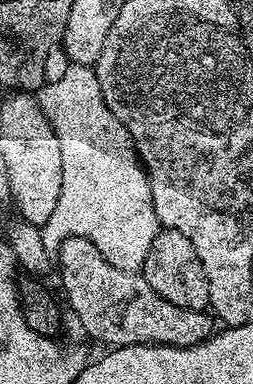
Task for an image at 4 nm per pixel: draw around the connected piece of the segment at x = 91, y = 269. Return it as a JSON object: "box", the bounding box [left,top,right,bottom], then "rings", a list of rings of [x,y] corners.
{"box":[57,238,213,347],"rings":[[[70,238],[60,244],[57,251],[57,275],[58,274],[59,282],[63,285],[63,294],[67,297],[67,302],[71,305],[71,310],[75,313],[76,320],[83,325],[83,330],[89,337],[96,338],[99,342],[104,342],[104,347],[141,346],[144,344],[150,344],[152,346],[195,346],[198,342],[204,342],[206,338],[210,338],[213,333],[213,327],[211,327],[213,318],[210,313],[202,310],[186,310],[185,308],[177,308],[177,304],[169,304],[169,300],[157,296],[157,292],[153,292],[153,288],[149,288],[149,284],[143,279],[142,273],[134,270],[113,268],[109,264],[109,260],[105,260],[101,256],[101,252],[97,252],[97,248],[93,248],[93,244],[89,244],[89,240],[85,240],[84,238]]]}

